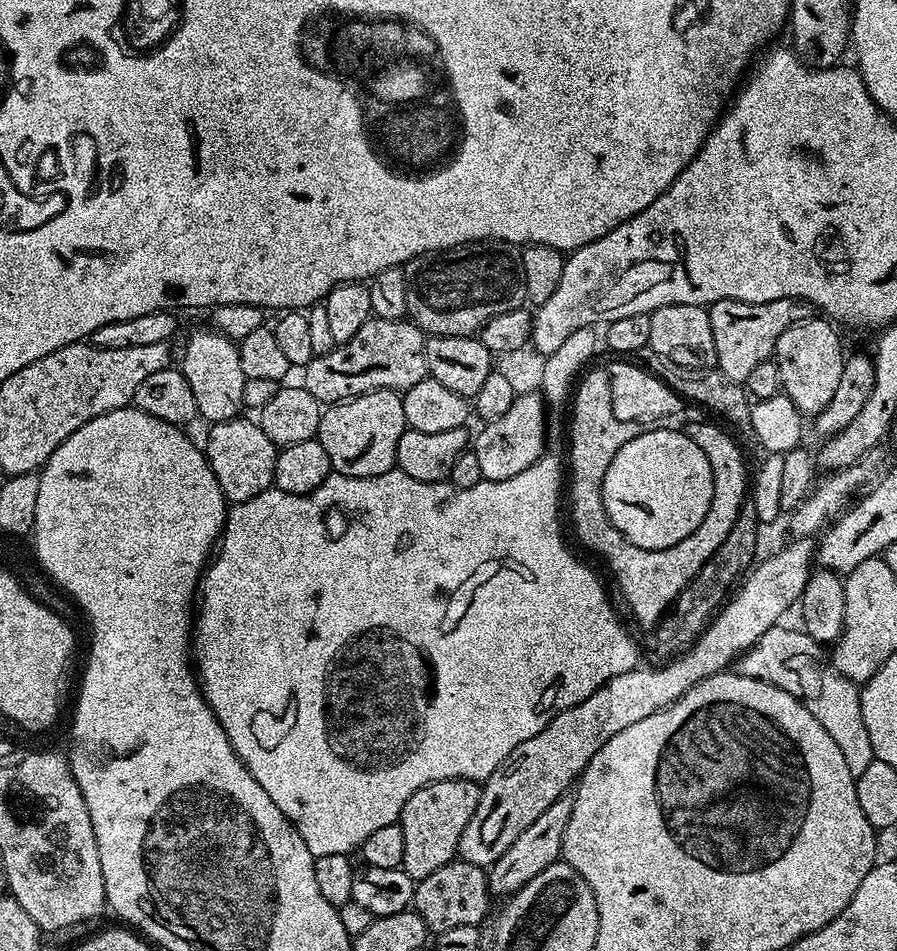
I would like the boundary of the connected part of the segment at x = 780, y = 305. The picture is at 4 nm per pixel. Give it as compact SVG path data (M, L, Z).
M790 298L762 302L761 304L719 300L717 304L708 308L710 330L714 330L716 368L730 382L743 385L744 380L750 378L754 366L758 366L758 362L773 359L780 335L790 326L809 319L813 312L811 304Z

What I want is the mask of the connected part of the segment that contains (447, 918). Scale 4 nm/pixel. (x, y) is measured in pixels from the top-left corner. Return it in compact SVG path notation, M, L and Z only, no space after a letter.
M457 858L418 881L411 907L421 916L429 933L435 934L451 930L454 926L483 925L483 920L488 916L488 900L487 871Z

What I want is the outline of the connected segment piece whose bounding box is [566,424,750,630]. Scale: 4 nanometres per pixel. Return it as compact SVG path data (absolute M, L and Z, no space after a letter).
M692 424L686 428L686 434L706 454L712 471L712 501L706 518L682 542L662 550L646 550L631 544L616 527L608 521L606 510L602 506L602 482L606 478L604 470L604 450L602 452L580 452L580 434L576 440L566 440L568 464L572 467L572 481L566 484L566 500L572 503L572 528L576 536L596 556L608 563L624 600L636 620L648 630L655 629L662 617L675 604L678 594L692 581L694 574L710 562L714 550L726 542L734 522L750 492L750 468L744 465L744 456L740 448L716 424Z

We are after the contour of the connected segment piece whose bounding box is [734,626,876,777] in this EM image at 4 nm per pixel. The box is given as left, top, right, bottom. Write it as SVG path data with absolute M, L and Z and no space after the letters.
M784 627L766 630L754 646L741 654L734 665L735 671L746 678L770 682L770 686L778 686L778 690L786 690L786 694L798 698L798 702L802 702L802 706L818 718L822 730L834 738L838 750L842 750L846 757L850 774L860 776L862 770L866 770L866 766L876 759L874 746L870 746L870 733L866 731L866 721L862 719L861 685L838 674L829 653L814 638L807 636L799 627Z

